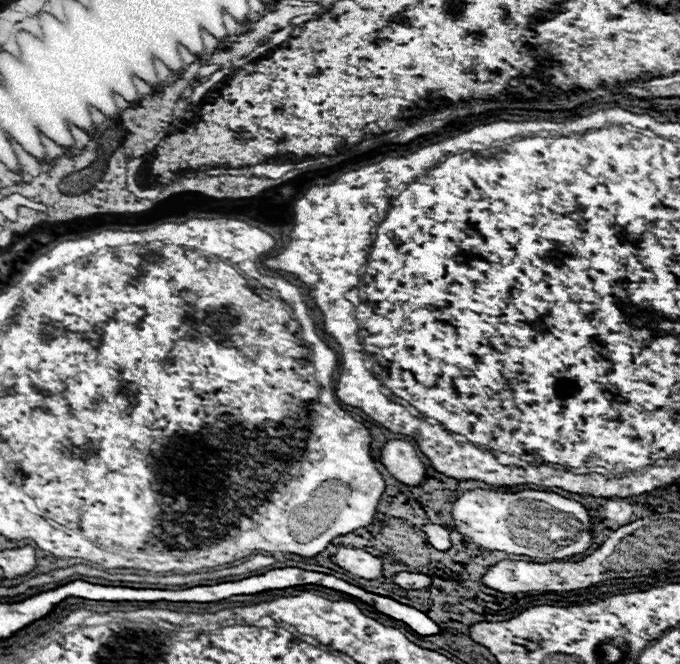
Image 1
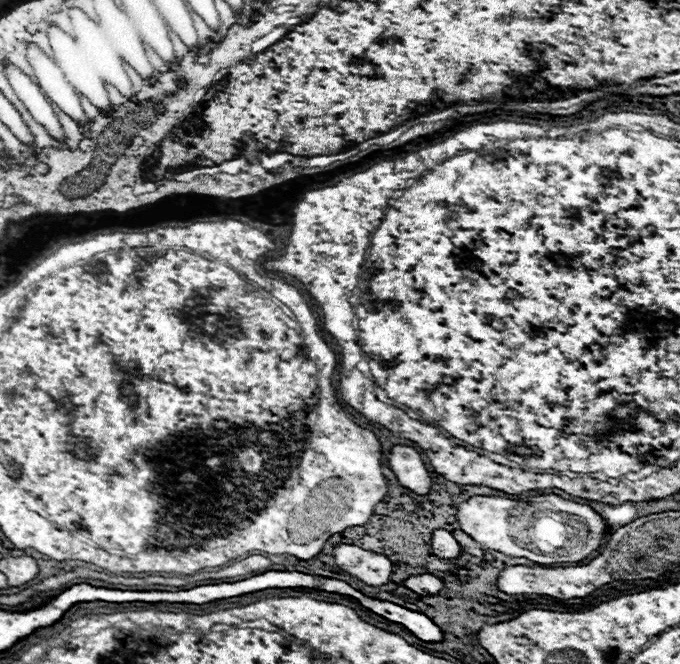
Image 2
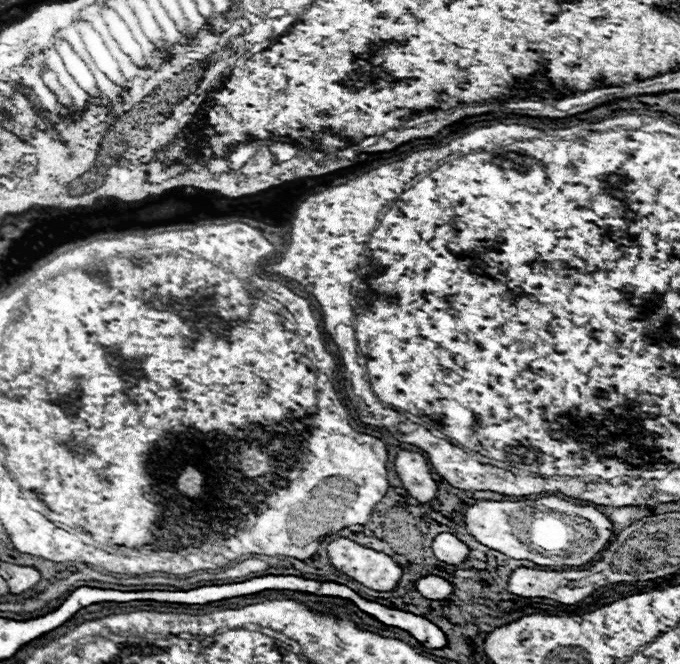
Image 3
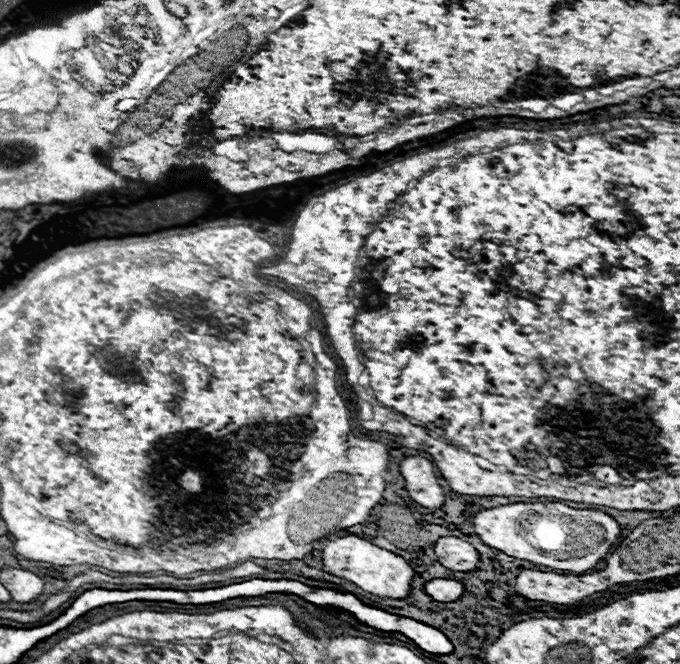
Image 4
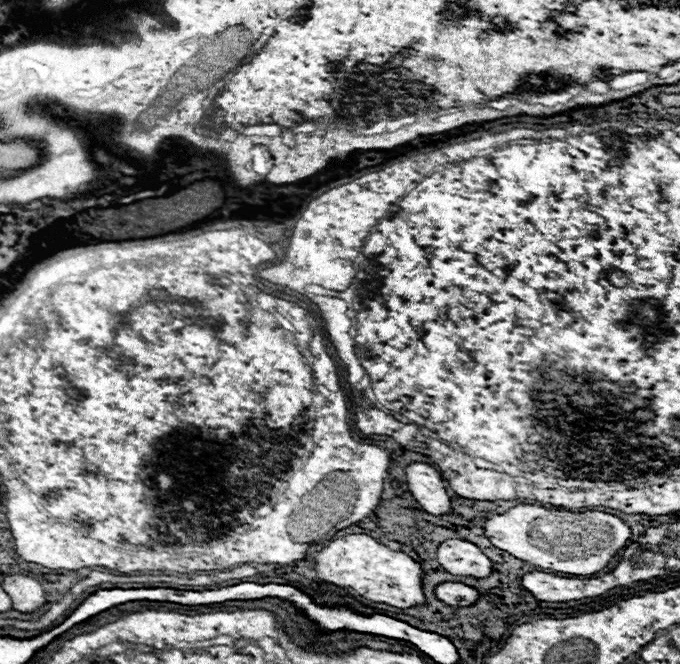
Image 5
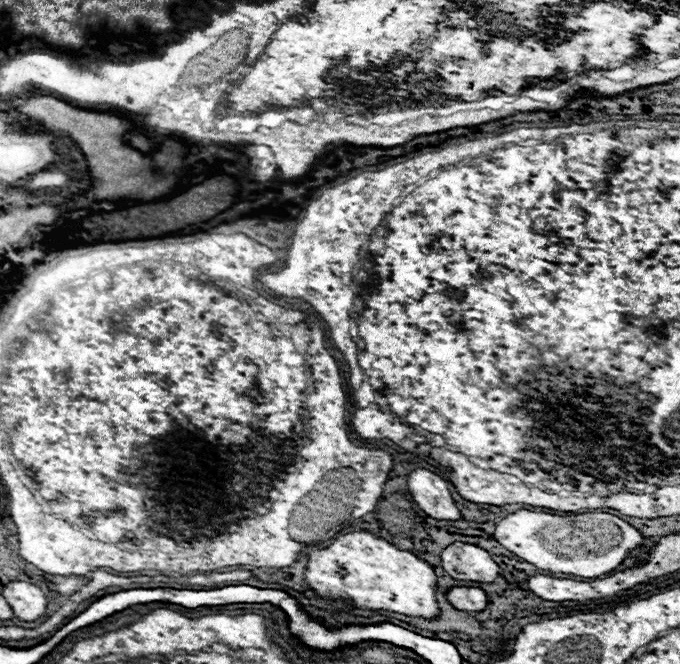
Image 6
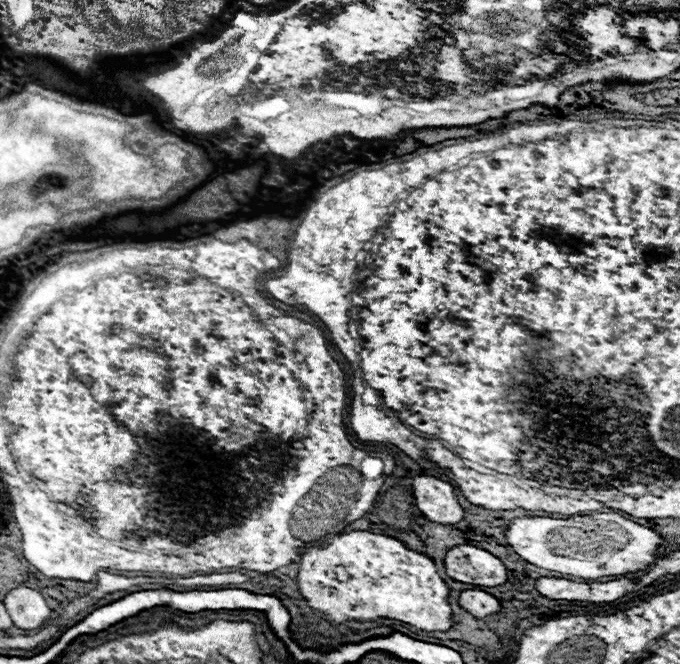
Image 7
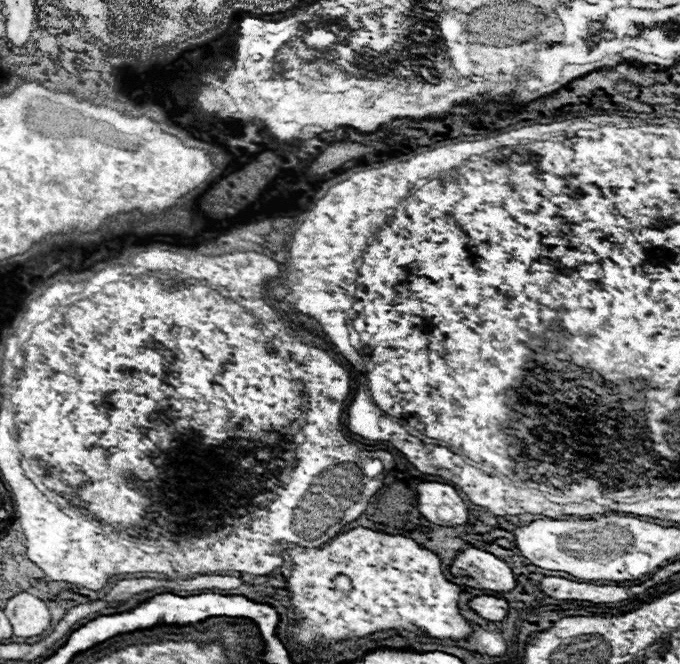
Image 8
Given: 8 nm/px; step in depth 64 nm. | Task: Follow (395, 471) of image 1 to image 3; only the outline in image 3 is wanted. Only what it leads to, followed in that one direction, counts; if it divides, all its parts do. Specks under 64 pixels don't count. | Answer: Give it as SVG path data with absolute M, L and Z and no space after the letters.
M400 450L394 458L394 468L398 472L398 478L402 480L402 486L408 490L412 498L418 502L430 502L436 496L436 482L432 480L428 462L422 454Z

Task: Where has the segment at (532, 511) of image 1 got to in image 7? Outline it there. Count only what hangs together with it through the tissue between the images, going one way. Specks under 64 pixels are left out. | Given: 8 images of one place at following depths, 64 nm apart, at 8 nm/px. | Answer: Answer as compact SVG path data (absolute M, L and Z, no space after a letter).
M596 512L596 518L570 516L566 520L550 516L522 516L508 522L504 538L506 544L512 546L512 550L526 562L544 570L588 580L646 570L656 560L660 546L660 536L648 526L640 526L614 512Z

